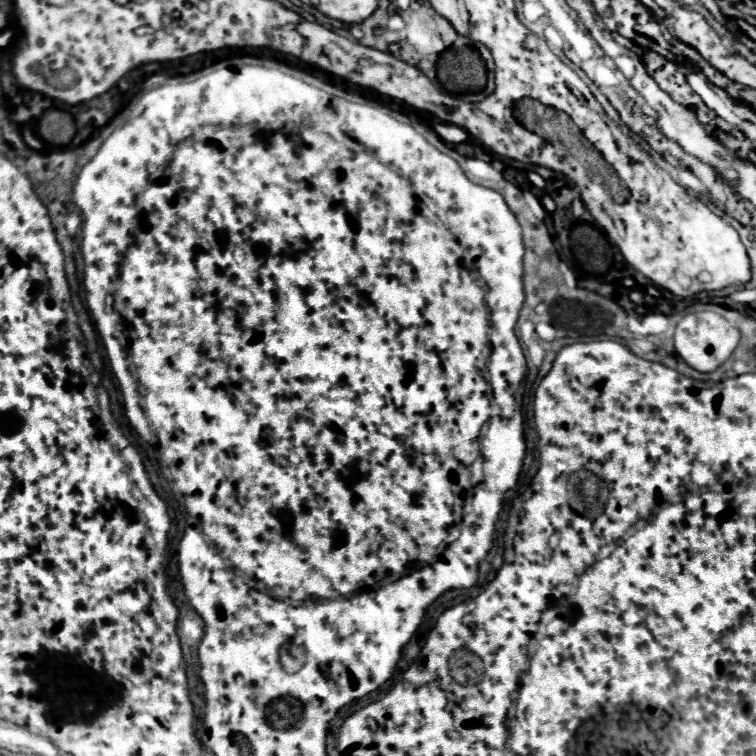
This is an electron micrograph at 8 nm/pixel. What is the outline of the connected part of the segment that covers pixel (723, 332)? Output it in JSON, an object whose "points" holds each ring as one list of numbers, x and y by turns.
{"points":[[695,312,685,316,675,330,675,352,697,372,717,370,735,350,739,342,739,330,715,312]]}

